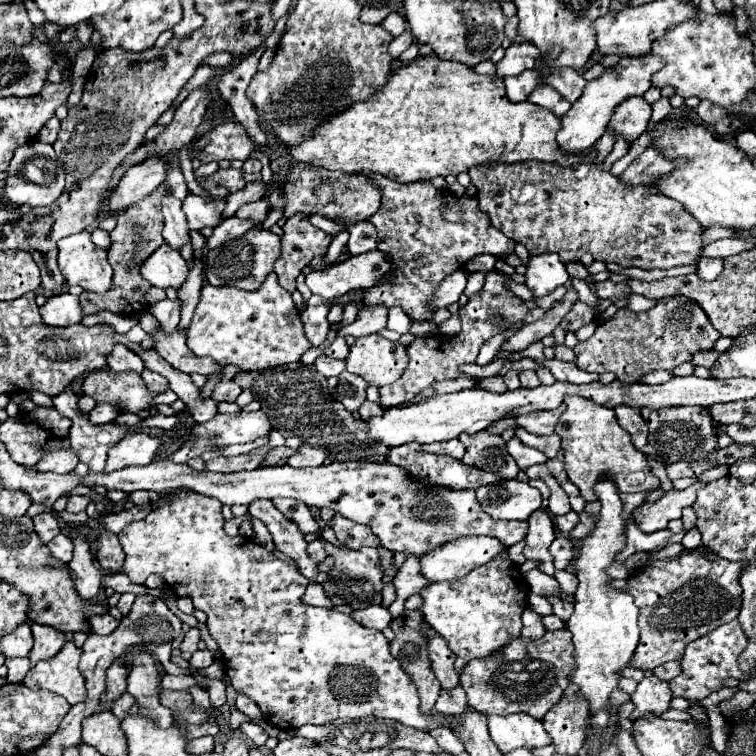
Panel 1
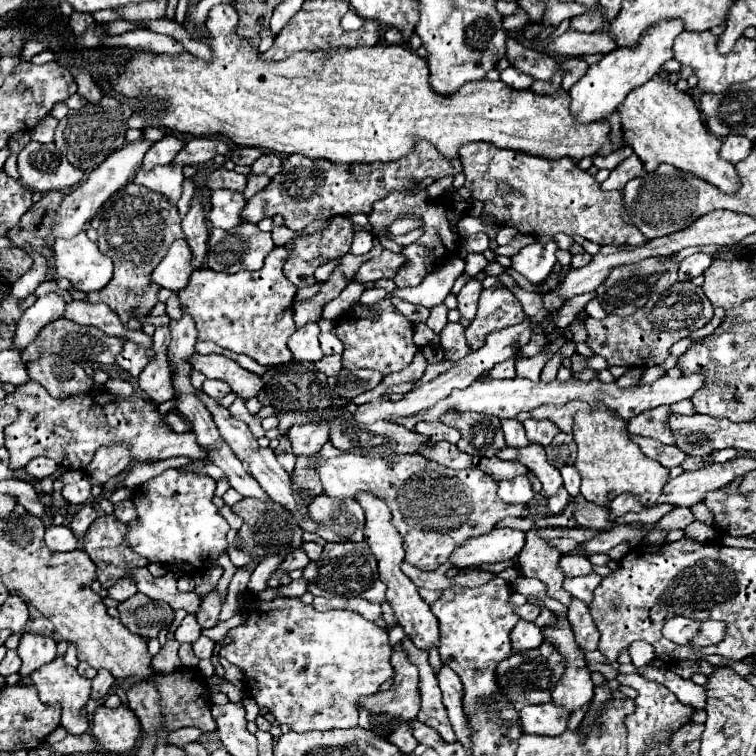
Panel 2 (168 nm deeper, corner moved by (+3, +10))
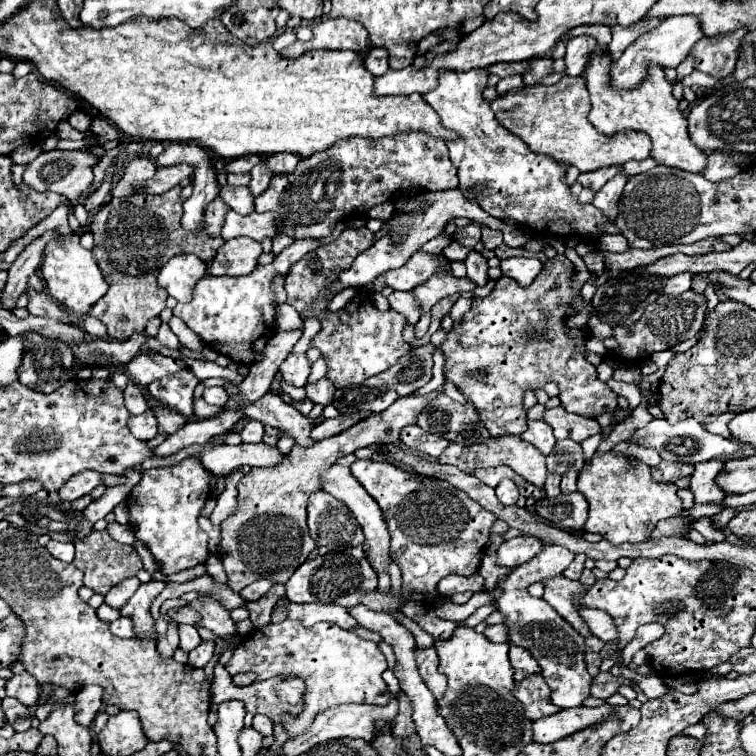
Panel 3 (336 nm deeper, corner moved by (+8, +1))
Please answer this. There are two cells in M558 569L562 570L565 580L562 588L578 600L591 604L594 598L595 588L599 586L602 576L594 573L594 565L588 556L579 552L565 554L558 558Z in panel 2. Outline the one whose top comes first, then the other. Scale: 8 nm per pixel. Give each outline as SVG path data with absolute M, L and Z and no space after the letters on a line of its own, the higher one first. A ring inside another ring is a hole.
M579 552L560 556L558 569L562 570L566 578L576 578L594 573L594 565L589 561L589 557Z
M597 573L576 578L565 577L562 588L569 592L571 597L582 600L587 604L587 607L589 607L589 604L591 604L591 601L594 598L595 588L599 586L601 580L603 580L602 576L599 576Z

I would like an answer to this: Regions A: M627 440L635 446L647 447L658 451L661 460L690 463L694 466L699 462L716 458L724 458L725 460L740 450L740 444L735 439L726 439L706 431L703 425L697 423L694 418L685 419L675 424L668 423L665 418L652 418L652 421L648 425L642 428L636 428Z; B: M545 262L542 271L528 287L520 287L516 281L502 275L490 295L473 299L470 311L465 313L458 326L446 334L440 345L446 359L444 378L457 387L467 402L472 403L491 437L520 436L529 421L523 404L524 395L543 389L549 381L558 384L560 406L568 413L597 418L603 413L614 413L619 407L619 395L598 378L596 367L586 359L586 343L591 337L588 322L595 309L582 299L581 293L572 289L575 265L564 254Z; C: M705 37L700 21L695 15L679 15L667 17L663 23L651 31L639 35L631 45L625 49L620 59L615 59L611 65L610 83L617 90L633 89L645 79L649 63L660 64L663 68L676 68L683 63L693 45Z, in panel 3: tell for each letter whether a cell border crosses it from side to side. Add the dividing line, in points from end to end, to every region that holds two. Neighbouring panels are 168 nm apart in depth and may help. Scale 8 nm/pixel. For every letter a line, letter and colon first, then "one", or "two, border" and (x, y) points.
A: one
B: one
C: one

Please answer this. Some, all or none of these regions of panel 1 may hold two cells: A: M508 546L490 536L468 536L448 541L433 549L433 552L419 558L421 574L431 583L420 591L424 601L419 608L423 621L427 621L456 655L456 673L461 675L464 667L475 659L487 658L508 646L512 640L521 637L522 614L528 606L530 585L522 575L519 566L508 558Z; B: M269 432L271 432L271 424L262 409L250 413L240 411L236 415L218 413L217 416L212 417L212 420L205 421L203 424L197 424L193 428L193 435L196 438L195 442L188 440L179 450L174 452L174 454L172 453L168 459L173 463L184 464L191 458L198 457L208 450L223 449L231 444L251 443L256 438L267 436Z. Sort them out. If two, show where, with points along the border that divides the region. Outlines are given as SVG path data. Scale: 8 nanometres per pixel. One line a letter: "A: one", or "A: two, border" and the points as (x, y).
A: two, border (506, 552), (502, 552), (494, 559), (475, 567), (461, 577), (431, 583)
B: one

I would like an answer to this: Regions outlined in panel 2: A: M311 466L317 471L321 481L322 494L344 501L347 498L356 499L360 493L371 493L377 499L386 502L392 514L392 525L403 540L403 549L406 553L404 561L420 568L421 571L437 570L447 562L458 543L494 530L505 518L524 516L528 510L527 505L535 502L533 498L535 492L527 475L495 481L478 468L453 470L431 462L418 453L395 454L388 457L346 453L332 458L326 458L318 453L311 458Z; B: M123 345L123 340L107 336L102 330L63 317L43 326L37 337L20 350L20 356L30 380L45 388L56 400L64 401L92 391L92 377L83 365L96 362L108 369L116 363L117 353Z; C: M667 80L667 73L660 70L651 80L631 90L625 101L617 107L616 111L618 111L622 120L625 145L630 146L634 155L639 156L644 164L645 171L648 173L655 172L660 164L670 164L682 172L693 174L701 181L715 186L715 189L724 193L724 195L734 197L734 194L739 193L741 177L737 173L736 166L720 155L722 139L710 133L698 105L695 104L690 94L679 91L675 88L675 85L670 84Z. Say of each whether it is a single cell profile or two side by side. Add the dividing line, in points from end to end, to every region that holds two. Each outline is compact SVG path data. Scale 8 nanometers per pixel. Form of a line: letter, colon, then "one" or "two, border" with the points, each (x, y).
A: two, border (496, 481), (495, 494), (499, 499), (506, 503), (524, 503), (526, 505)
B: two, border (83, 364), (71, 361), (63, 356), (44, 354), (35, 363), (26, 365)
C: one

